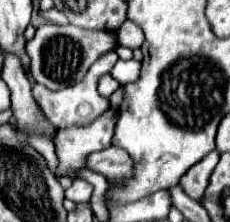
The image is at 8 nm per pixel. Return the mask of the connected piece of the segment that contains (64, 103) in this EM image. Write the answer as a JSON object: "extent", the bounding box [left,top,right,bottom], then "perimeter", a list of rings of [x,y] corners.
{"extent":[33,50,119,128],"perimeter":[[[115,50],[104,54],[93,63],[89,74],[85,76],[83,82],[79,82],[77,86],[69,86],[65,90],[53,92],[53,90],[45,90],[45,86],[41,86],[41,84],[35,84],[33,86],[33,96],[35,96],[37,104],[39,104],[39,108],[43,110],[43,114],[49,118],[49,122],[55,128],[67,128],[67,126],[73,126],[73,124],[93,122],[93,118],[103,114],[110,107],[110,103],[108,99],[99,94],[97,90],[98,81],[102,75],[111,71],[118,60],[119,57]]]}

